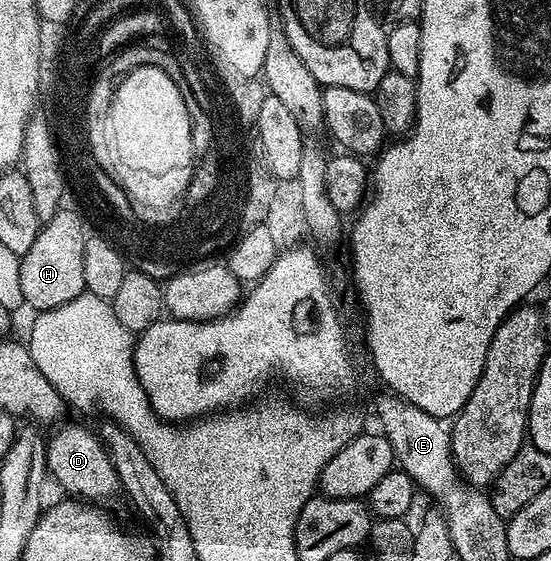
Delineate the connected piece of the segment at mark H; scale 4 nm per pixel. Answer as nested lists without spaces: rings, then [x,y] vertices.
[[[59,208],[56,216],[52,216],[52,220],[41,223],[36,240],[20,258],[19,276],[23,300],[27,307],[31,306],[34,309],[34,312],[60,308],[60,304],[76,300],[76,296],[84,293],[86,288],[84,244],[88,237],[87,223],[78,210],[66,209]]]

